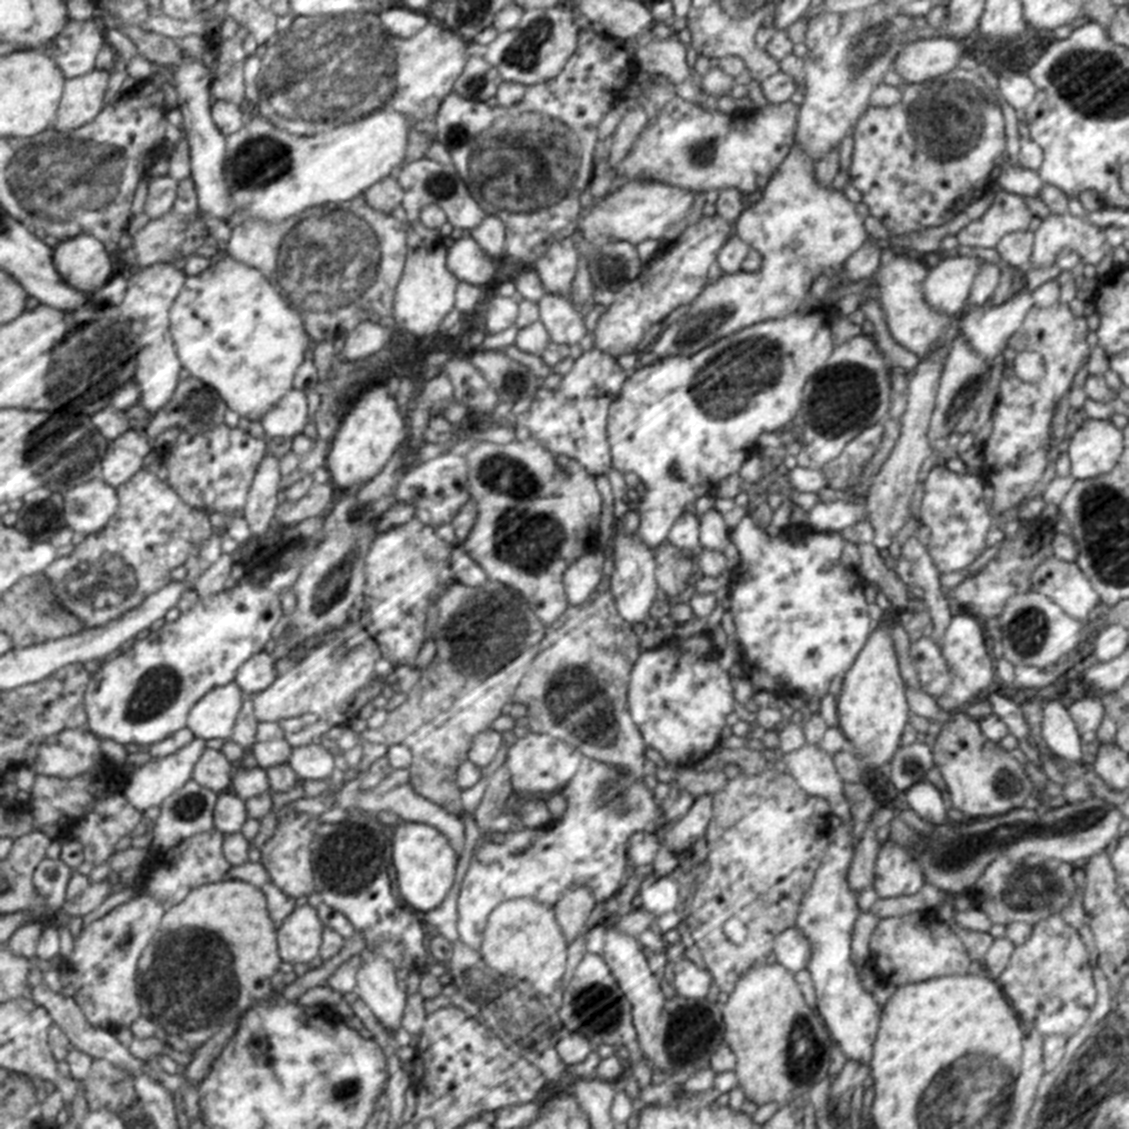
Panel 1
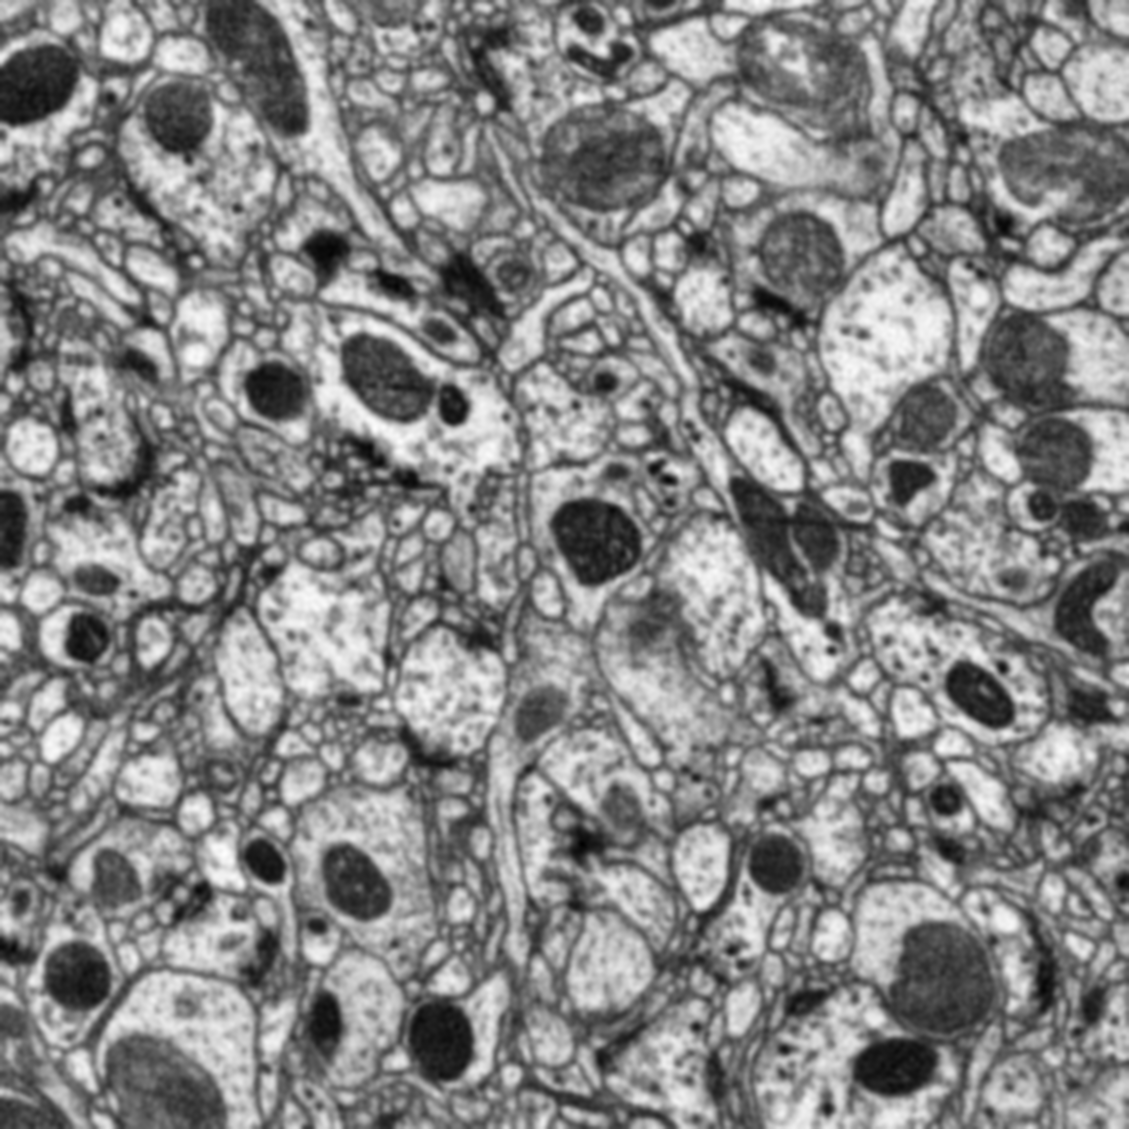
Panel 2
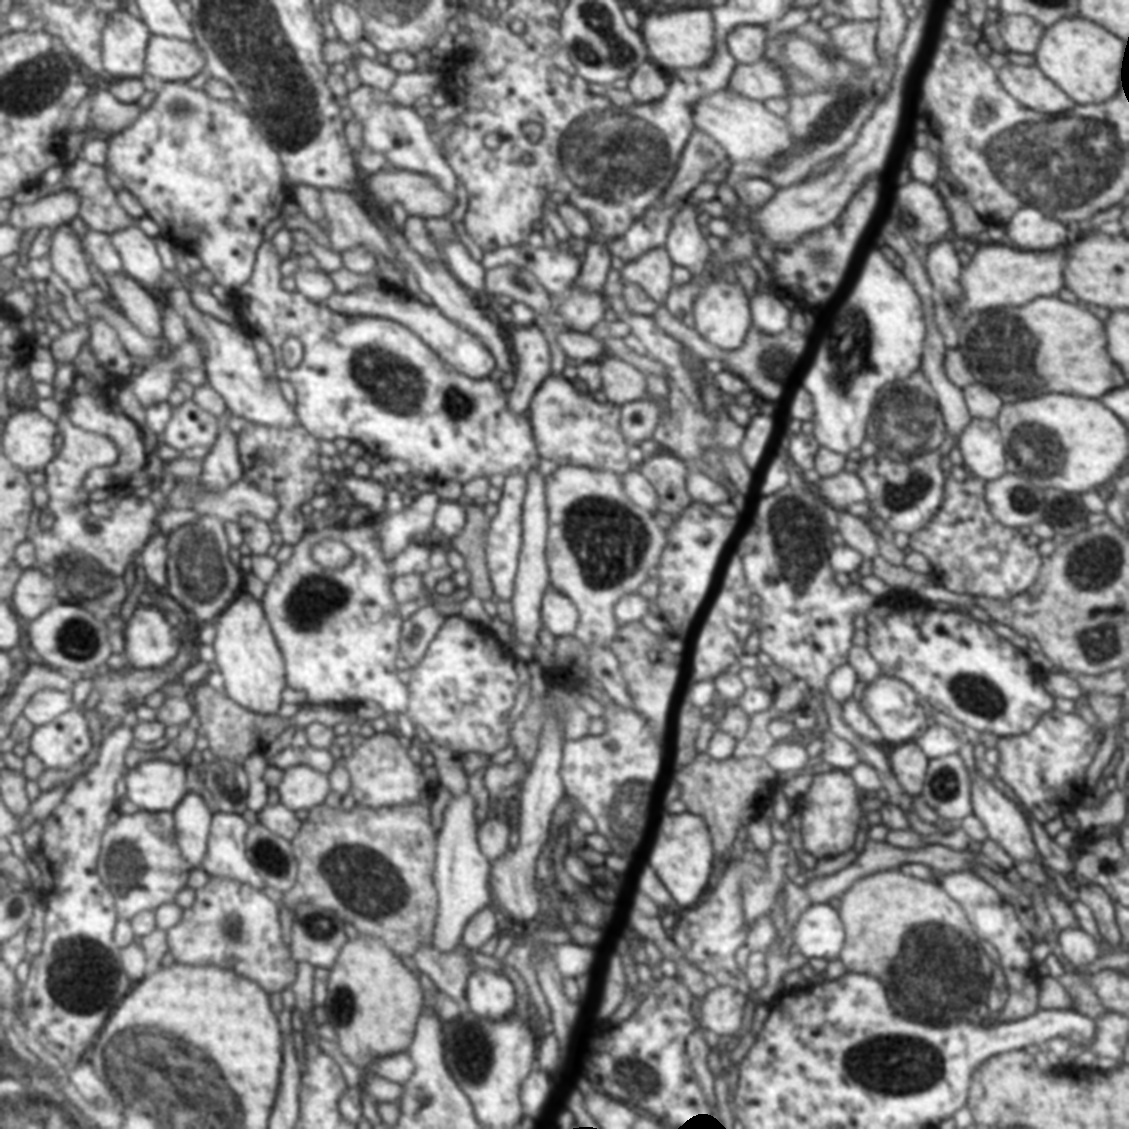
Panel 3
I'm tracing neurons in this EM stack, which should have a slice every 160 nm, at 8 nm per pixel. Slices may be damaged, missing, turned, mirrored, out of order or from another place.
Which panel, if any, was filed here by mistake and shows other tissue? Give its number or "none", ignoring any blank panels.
none

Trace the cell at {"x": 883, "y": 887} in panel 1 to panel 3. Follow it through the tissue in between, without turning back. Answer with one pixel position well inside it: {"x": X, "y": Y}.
{"x": 225, "y": 856}

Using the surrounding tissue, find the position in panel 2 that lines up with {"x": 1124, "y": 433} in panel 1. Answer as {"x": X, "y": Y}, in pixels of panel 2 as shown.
{"x": 4, "y": 433}

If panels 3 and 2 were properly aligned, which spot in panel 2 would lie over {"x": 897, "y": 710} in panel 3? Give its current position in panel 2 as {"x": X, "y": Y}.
{"x": 908, "y": 714}

